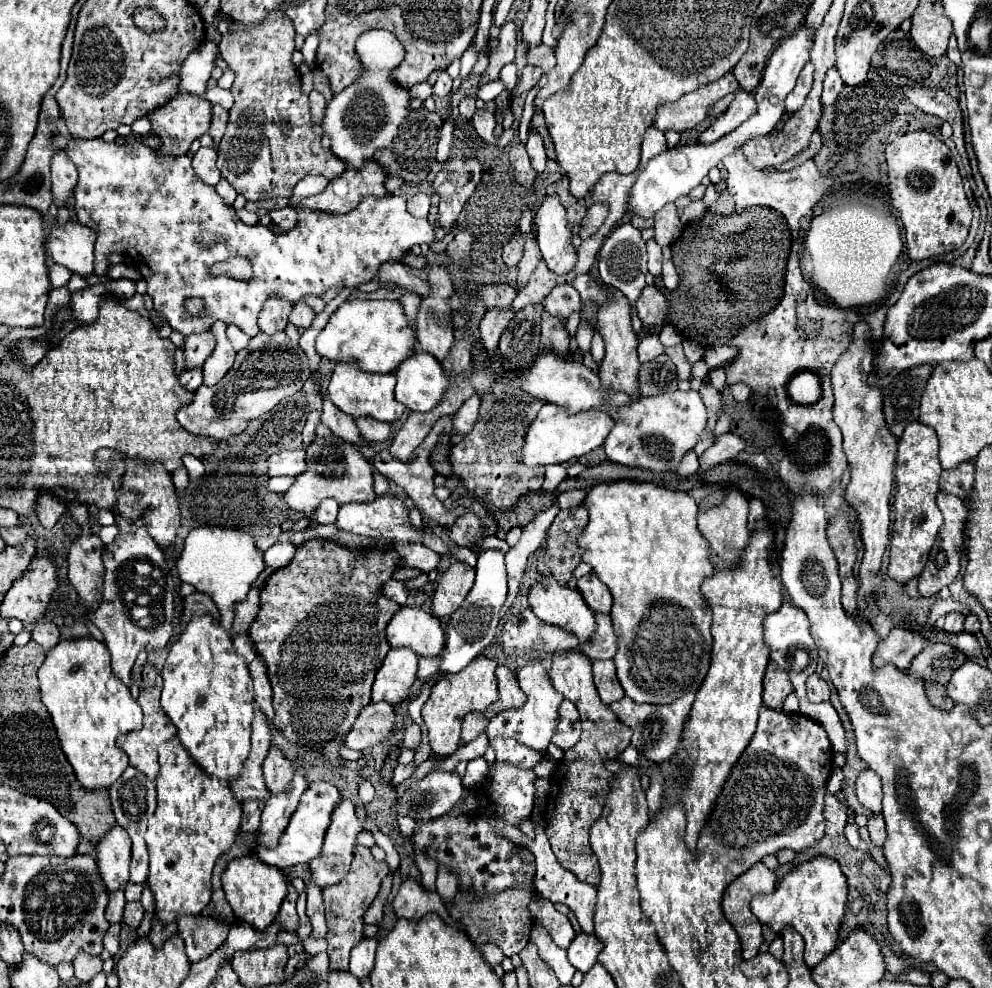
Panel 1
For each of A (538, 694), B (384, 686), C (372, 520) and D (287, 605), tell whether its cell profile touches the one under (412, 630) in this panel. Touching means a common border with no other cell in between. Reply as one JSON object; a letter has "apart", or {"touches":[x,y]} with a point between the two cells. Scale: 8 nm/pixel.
{"A":"apart","B":{"touches":[408,648]},"C":"apart","D":{"touches":[387,624]}}

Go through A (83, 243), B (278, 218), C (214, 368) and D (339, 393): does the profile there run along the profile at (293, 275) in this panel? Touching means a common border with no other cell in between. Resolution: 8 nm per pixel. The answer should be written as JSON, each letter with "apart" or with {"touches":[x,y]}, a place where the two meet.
{"A":{"touches":[95,241]},"B":{"touches":[296,223]},"C":{"touches":[218,321]},"D":"apart"}

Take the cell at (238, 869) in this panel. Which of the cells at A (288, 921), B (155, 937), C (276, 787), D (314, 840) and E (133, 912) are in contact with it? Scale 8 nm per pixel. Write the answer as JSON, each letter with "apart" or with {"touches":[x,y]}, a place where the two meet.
{"A":{"touches":[283,900]},"B":"apart","C":"apart","D":{"touches":[265,862]},"E":"apart"}

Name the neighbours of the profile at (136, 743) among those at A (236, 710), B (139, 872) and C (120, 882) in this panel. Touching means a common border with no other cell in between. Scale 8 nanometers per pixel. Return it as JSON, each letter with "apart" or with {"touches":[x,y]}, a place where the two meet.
{"A":{"touches":[162,709]},"B":{"touches":[142,772]},"C":"apart"}

